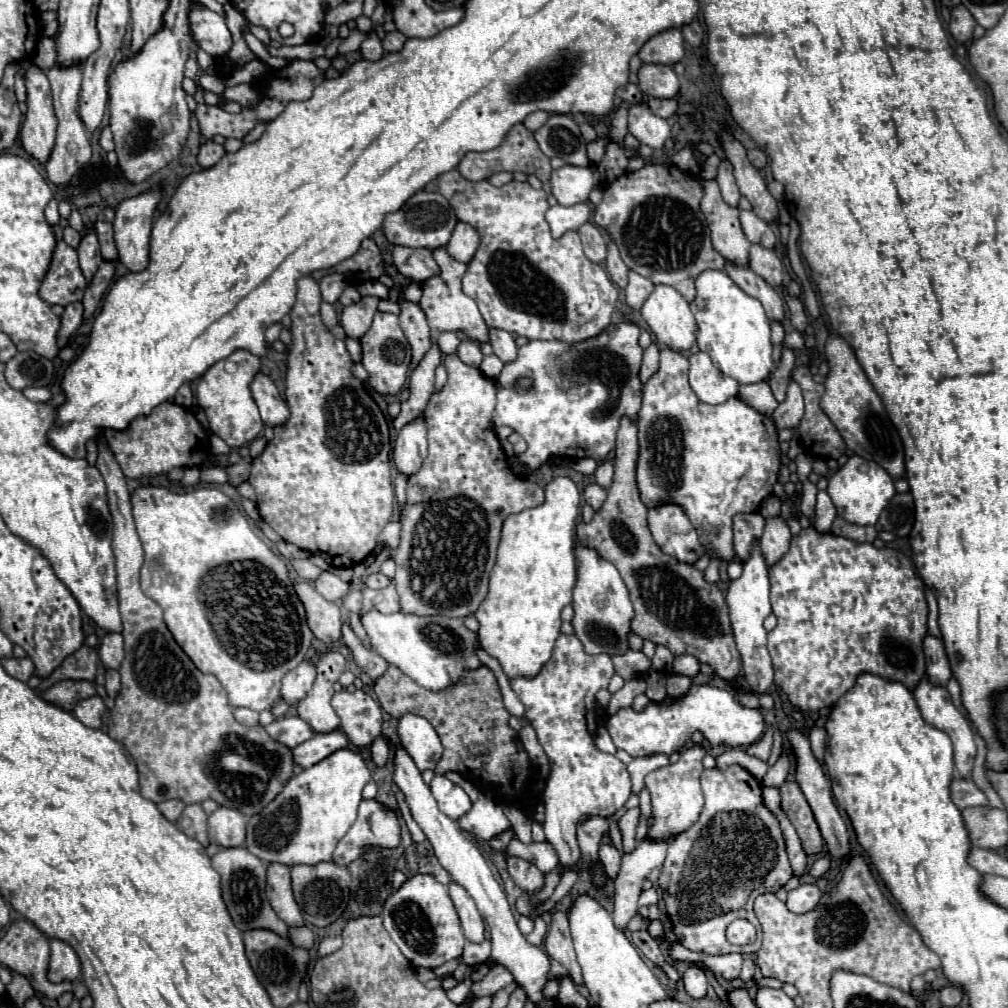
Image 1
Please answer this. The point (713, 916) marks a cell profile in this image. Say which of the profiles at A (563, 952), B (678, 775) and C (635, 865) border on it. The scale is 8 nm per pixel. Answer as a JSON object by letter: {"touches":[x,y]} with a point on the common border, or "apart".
{"A":"apart","B":{"touches":[700,810]},"C":{"touches":[665,855]}}

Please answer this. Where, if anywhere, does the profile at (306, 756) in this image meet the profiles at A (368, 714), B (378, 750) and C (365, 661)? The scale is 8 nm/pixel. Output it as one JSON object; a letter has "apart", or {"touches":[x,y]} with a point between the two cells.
{"A":{"touches":[346,736]},"B":"apart","C":"apart"}

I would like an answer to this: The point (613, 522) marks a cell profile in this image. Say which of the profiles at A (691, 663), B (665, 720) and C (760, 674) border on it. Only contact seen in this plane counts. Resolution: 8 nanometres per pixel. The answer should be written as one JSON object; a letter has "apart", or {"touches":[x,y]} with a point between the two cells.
{"A":{"touches":[690,655]},"B":{"touches":[739,702]},"C":{"touches":[732,631]}}

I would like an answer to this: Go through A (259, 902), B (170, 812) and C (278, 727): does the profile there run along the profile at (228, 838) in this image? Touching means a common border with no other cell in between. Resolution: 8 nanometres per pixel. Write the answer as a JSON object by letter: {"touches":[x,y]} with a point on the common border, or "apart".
{"A":{"touches":[230,846]},"B":"apart","C":"apart"}

